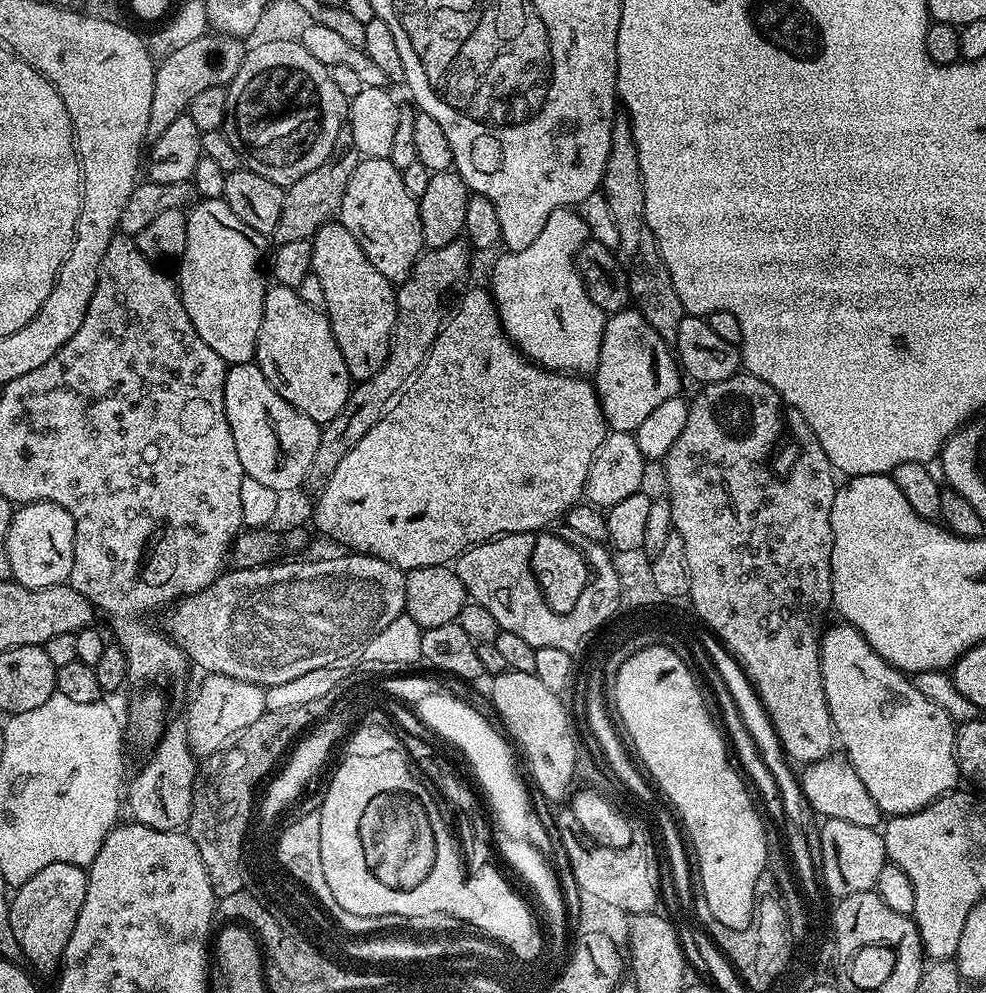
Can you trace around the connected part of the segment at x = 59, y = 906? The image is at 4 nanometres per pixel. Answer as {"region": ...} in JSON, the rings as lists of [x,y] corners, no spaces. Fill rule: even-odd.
{"region":[[[54,862],[15,889],[10,900],[10,930],[14,930],[14,938],[22,946],[25,961],[44,972],[55,973],[59,969],[74,922],[78,922],[78,910],[86,902],[87,885],[88,874],[81,865]]]}

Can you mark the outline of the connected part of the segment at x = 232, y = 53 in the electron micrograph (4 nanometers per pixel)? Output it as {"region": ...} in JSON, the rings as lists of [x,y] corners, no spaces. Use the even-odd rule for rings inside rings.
{"region":[[[207,34],[196,42],[187,43],[180,50],[159,61],[154,78],[154,99],[146,105],[150,122],[146,126],[149,137],[155,138],[174,122],[174,118],[185,115],[188,103],[201,90],[210,90],[210,86],[225,87],[236,77],[244,61],[246,44],[243,39],[223,34]]]}

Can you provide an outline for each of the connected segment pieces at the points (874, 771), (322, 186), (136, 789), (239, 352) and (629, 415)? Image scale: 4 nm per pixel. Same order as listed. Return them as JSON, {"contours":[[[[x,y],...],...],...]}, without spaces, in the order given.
{"contours":[[[[847,622],[839,623],[821,635],[820,669],[832,726],[839,743],[844,743],[843,755],[858,778],[862,778],[862,786],[870,790],[870,798],[874,798],[881,813],[893,817],[916,812],[953,791],[956,779],[961,779],[956,756],[957,725],[942,706],[928,704],[930,698],[919,692],[899,668],[883,660],[857,628]]],[[[345,122],[338,130],[336,145],[330,158],[326,158],[326,162],[322,162],[318,170],[310,170],[310,174],[302,174],[298,182],[287,185],[282,202],[282,218],[278,218],[274,233],[275,243],[311,241],[317,230],[339,213],[342,194],[346,194],[346,182],[350,182],[350,174],[354,174],[361,159],[358,146],[354,146],[354,134]]],[[[165,731],[160,736],[158,743],[151,749],[152,757],[140,768],[140,773],[129,779],[126,784],[126,808],[132,811],[131,819],[138,824],[144,824],[154,830],[163,832],[174,832],[183,829],[190,818],[192,809],[192,789],[196,786],[196,774],[198,771],[198,760],[192,751],[187,735],[183,731]]],[[[223,198],[200,200],[191,205],[186,222],[186,250],[178,261],[182,306],[186,306],[186,314],[190,314],[190,322],[194,322],[194,330],[198,330],[198,338],[202,338],[202,342],[206,342],[206,346],[210,346],[210,350],[222,357],[228,366],[251,364],[256,354],[266,291],[264,276],[260,273],[260,263],[266,260],[264,244],[266,237],[258,234],[258,230],[250,230]]],[[[635,307],[613,312],[605,319],[594,387],[602,406],[604,423],[611,431],[635,434],[642,421],[660,403],[666,402],[666,398],[681,395],[680,380],[682,372],[669,341],[660,337],[658,330],[654,330],[654,326],[650,326]]]]}

